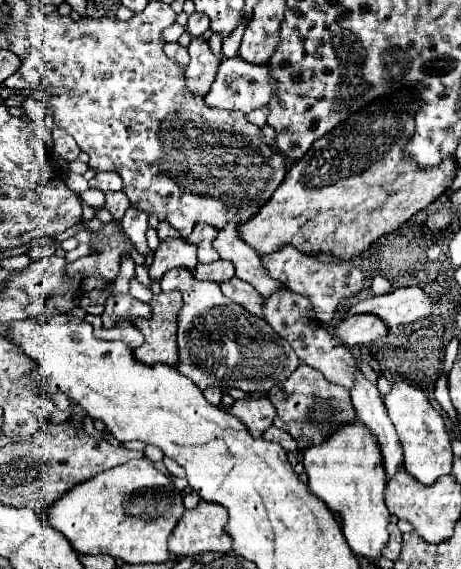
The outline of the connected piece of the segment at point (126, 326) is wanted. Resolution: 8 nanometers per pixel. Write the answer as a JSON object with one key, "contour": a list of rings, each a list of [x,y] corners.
{"contour":[[[120,321],[112,329],[104,329],[104,327],[102,329],[96,329],[94,335],[100,337],[100,339],[108,339],[108,341],[120,339],[120,341],[128,343],[128,347],[132,347],[132,349],[136,349],[136,347],[140,347],[140,343],[144,343],[144,335],[130,321]]]}

